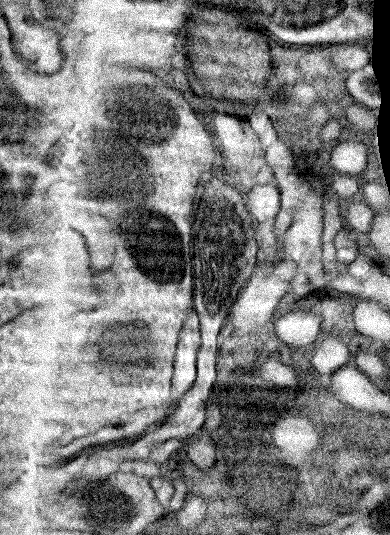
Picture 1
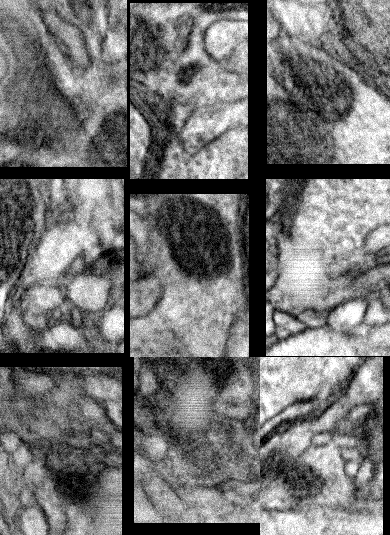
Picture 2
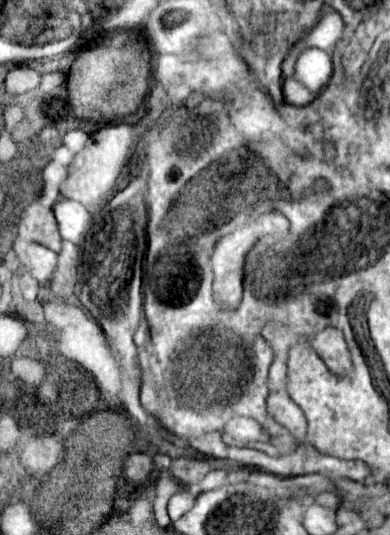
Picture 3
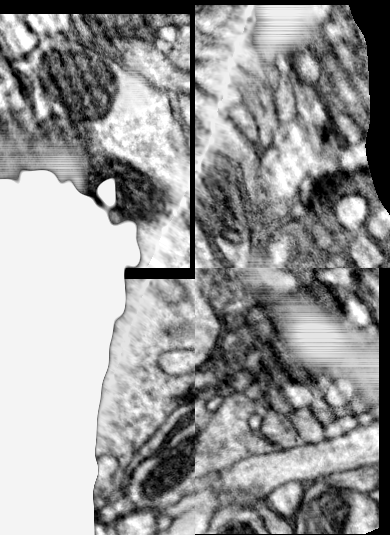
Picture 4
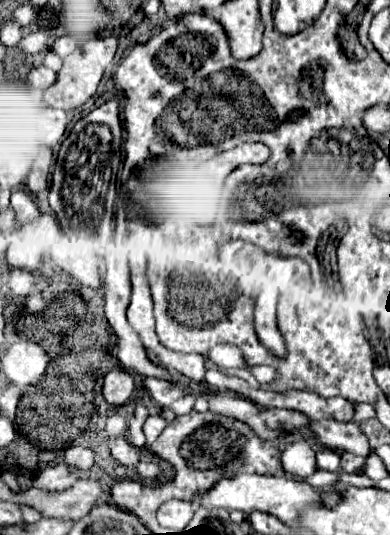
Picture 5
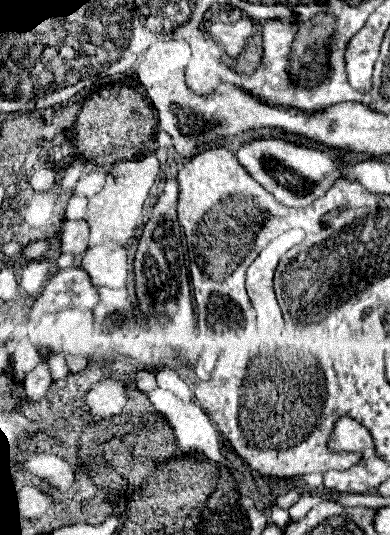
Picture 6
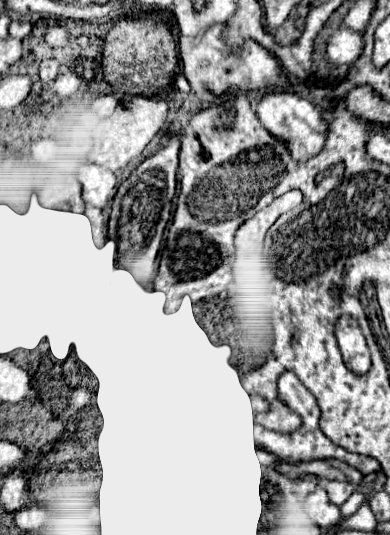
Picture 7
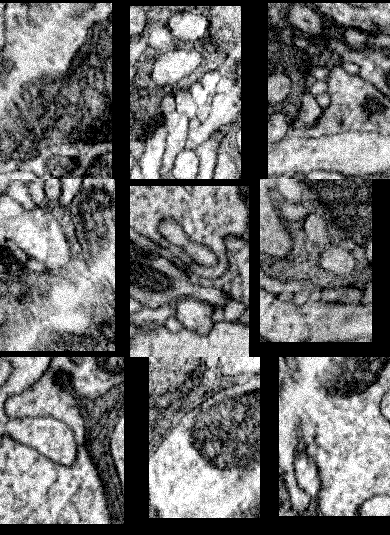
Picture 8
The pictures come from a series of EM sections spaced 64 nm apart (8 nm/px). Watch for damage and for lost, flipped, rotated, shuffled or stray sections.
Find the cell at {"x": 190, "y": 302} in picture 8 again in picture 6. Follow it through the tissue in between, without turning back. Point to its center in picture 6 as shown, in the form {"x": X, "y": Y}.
{"x": 389, "y": 524}

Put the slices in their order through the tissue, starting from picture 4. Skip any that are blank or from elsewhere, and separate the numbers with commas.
4, 8, 2, 1, 5, 3, 7, 6

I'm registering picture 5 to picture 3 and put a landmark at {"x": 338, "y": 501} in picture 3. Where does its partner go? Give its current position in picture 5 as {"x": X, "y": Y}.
{"x": 315, "y": 436}

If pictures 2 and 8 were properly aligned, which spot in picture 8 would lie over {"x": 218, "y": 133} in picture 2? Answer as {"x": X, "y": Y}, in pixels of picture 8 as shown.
{"x": 44, "y": 453}

